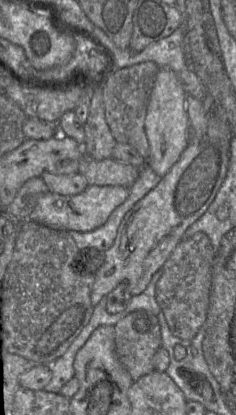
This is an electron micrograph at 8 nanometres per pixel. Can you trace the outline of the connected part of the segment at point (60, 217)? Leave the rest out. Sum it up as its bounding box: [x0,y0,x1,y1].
[29,185,129,231]

